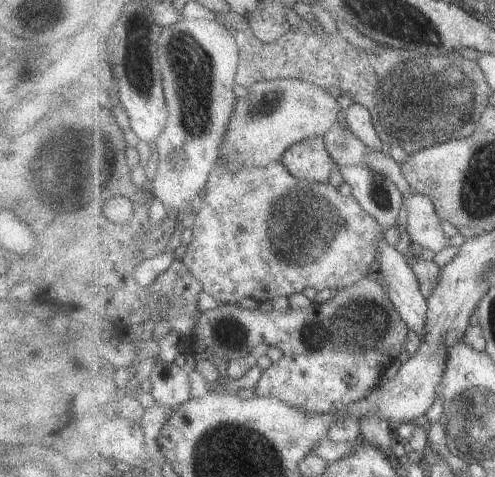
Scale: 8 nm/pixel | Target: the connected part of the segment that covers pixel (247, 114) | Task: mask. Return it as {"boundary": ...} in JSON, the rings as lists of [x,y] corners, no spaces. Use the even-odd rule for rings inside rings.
{"boundary":[[[301,79],[263,80],[251,86],[251,94],[247,100],[241,100],[237,104],[237,114],[233,114],[233,128],[229,128],[229,140],[225,140],[225,152],[223,158],[229,158],[235,166],[247,164],[247,166],[266,167],[271,162],[279,162],[283,155],[301,140],[309,137],[320,137],[329,132],[338,121],[342,120],[343,109],[326,88]]]}

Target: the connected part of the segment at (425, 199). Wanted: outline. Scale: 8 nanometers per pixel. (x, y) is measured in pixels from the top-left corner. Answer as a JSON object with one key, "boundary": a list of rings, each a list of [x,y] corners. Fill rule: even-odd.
{"boundary":[[[414,190],[409,196],[404,195],[403,207],[408,215],[405,227],[411,242],[436,253],[449,246],[450,237],[445,236],[442,220],[429,196]]]}

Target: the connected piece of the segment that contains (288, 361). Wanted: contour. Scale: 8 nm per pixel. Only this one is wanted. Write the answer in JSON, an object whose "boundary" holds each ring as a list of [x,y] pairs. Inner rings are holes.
{"boundary":[[[370,275],[351,286],[338,289],[334,297],[318,306],[309,305],[300,309],[287,307],[261,312],[259,307],[243,309],[240,305],[218,304],[201,314],[193,338],[185,344],[196,348],[191,354],[197,362],[216,358],[224,358],[226,361],[232,357],[246,358],[246,352],[259,344],[276,347],[283,355],[263,370],[256,394],[277,398],[301,410],[303,414],[331,414],[349,406],[349,403],[363,400],[375,387],[383,383],[383,373],[405,350],[409,329],[408,324],[403,322],[403,318],[395,310],[393,302],[389,300],[385,288],[381,286],[380,277]]]}

